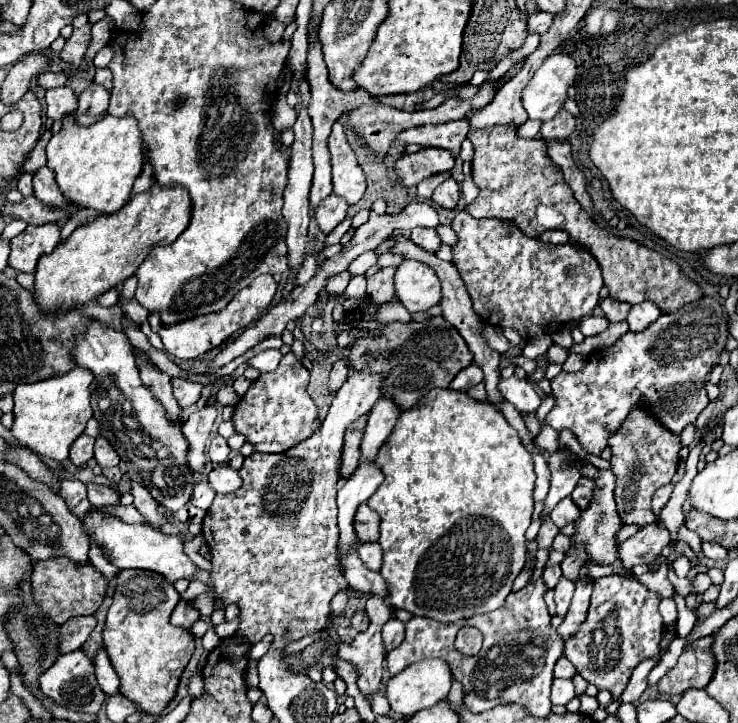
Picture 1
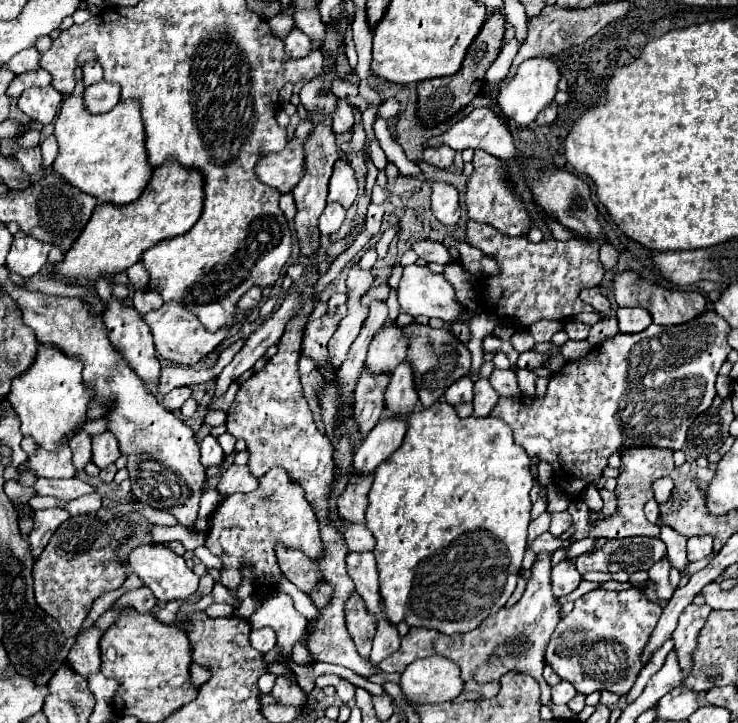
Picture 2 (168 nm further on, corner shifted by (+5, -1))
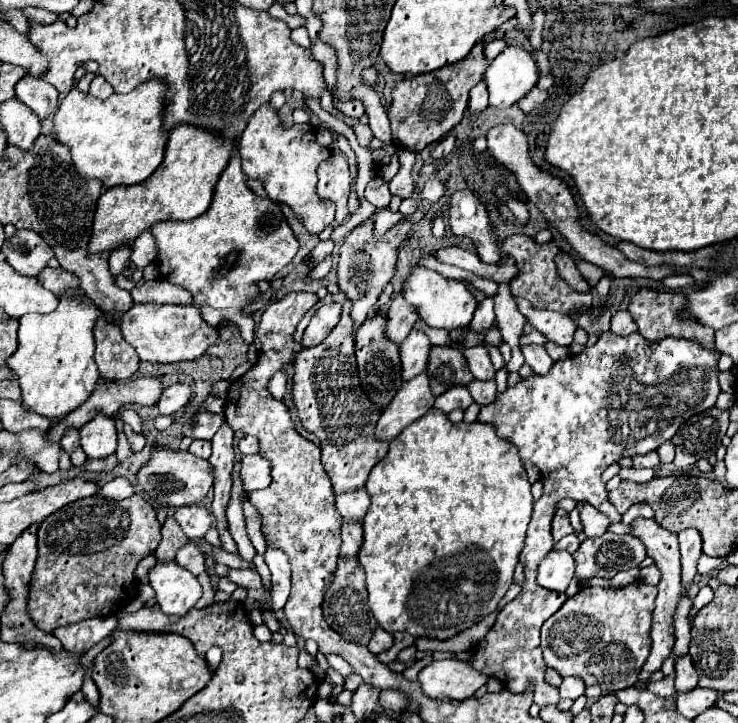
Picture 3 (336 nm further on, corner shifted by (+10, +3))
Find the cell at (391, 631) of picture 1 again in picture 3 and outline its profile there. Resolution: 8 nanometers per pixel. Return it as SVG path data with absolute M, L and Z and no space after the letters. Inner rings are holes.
M378 626L378 628L374 630L372 640L368 642L368 650L370 650L372 654L380 654L380 652L388 650L388 648L392 646L392 642L394 642L392 634L390 634L390 632L386 632L386 630L382 630L382 628Z

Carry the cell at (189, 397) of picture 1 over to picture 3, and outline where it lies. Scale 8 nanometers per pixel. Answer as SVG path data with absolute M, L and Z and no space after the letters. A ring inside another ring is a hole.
M176 382L168 388L164 388L160 400L158 400L158 410L160 414L174 414L178 408L186 406L190 402L190 396L192 396L192 390L190 390L190 384L186 382Z

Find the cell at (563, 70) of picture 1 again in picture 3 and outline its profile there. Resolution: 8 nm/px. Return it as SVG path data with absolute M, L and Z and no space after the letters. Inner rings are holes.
M508 46L486 68L484 82L492 108L510 108L538 82L536 60L530 52Z

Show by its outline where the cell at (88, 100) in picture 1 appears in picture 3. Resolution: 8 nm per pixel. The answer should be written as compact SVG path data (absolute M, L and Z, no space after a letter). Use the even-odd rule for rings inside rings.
M96 76L94 80L92 80L92 84L90 84L90 94L94 96L94 98L108 98L108 96L112 96L114 94L114 90L112 90L112 86L102 78L102 76Z

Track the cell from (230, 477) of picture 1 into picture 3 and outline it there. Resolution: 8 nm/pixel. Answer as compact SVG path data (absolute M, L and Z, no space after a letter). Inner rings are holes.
M252 454L252 456L244 456L242 458L242 480L244 480L244 490L246 492L254 492L254 490L262 490L266 486L270 486L272 482L272 464L262 458L260 454Z

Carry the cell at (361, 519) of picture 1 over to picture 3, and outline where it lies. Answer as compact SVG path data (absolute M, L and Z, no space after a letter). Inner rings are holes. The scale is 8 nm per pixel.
M342 292L330 294L324 300L318 302L300 320L294 340L302 342L304 328L308 326L309 319L316 310L328 302L340 302L342 304L342 318L334 332L318 346L302 348L294 356L294 376L292 376L292 404L296 408L296 414L302 422L302 426L316 434L320 440L322 450L322 466L326 474L332 480L334 492L348 492L362 488L366 484L368 472L386 456L388 442L378 442L374 436L376 422L382 414L382 408L378 408L366 392L362 392L360 380L358 380L358 366L356 366L356 354L354 354L354 322L350 320L350 298ZM332 338L346 338L342 344L330 344Z

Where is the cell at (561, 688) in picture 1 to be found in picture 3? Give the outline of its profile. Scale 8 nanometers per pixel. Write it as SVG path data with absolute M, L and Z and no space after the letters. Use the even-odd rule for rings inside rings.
M564 678L564 682L560 684L560 698L570 698L570 700L576 700L584 694L586 690L586 684L582 684L582 680L578 678Z

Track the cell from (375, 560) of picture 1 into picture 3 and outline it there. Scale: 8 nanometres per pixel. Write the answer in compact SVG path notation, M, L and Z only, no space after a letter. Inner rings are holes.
M358 488L358 492L342 492L342 496L336 496L336 510L342 520L364 520L368 506L370 496L366 488Z

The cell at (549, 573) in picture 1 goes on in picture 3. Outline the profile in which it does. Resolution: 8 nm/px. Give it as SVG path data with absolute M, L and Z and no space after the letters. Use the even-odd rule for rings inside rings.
M570 534L570 536L564 536L560 542L556 542L556 548L566 548L566 550L570 550L570 554L574 554L576 550L578 550L578 546L580 546L580 540L578 540L578 536L576 534Z

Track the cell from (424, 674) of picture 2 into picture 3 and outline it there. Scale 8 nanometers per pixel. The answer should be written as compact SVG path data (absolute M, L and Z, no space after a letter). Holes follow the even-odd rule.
M434 660L420 672L418 682L428 698L466 700L488 682L488 676L466 662Z

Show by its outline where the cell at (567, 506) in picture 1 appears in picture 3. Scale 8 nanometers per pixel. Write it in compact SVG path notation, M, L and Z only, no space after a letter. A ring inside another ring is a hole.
M558 508L558 510L556 510L556 516L554 516L554 520L552 520L552 536L554 536L554 540L558 542L562 536L572 534L572 532L574 532L574 528L570 526L568 512L562 510L562 508Z

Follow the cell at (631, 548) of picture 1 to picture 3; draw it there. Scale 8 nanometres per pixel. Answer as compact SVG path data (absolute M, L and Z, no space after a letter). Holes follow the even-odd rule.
M606 532L600 538L586 538L574 552L576 578L582 582L594 576L614 578L618 572L638 566L644 558L646 548L636 536Z

